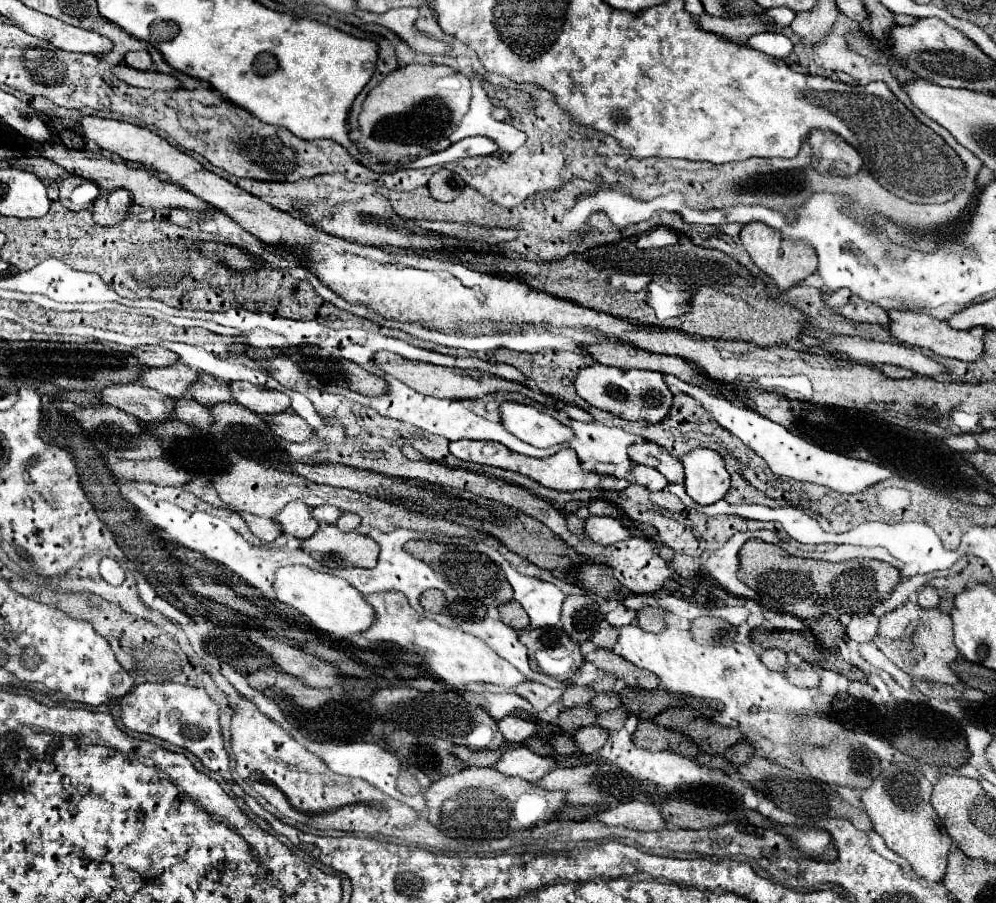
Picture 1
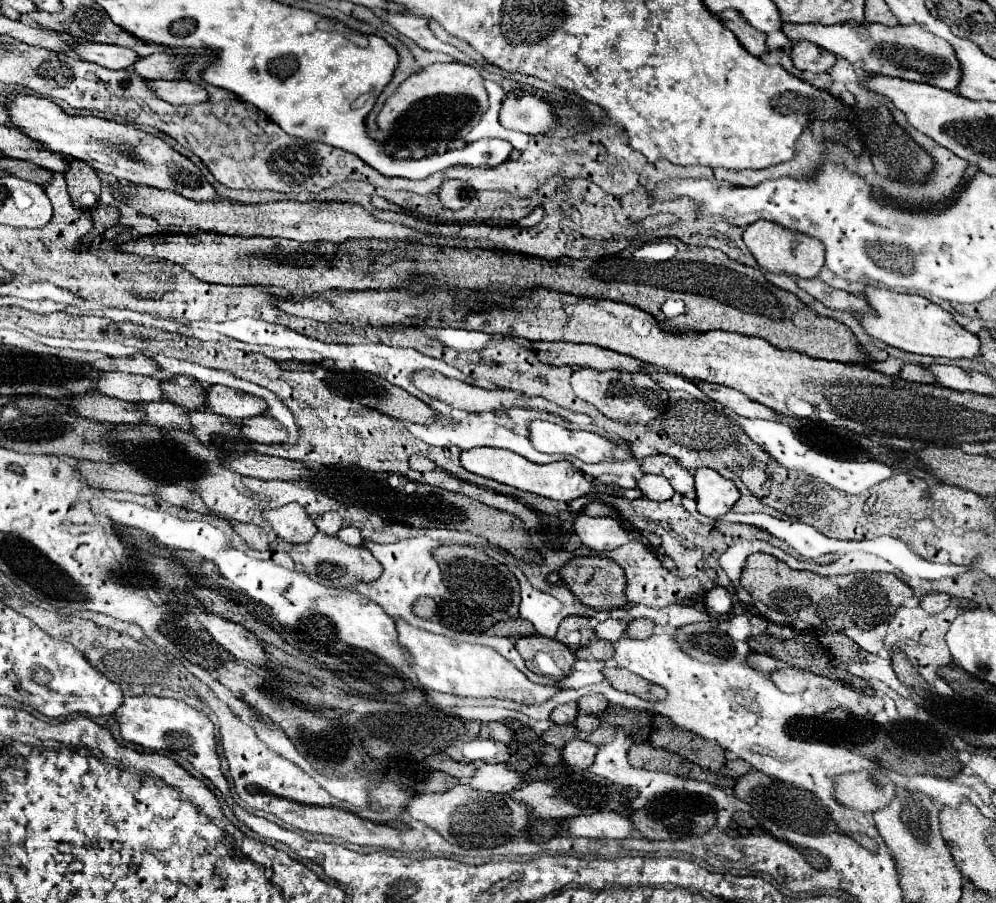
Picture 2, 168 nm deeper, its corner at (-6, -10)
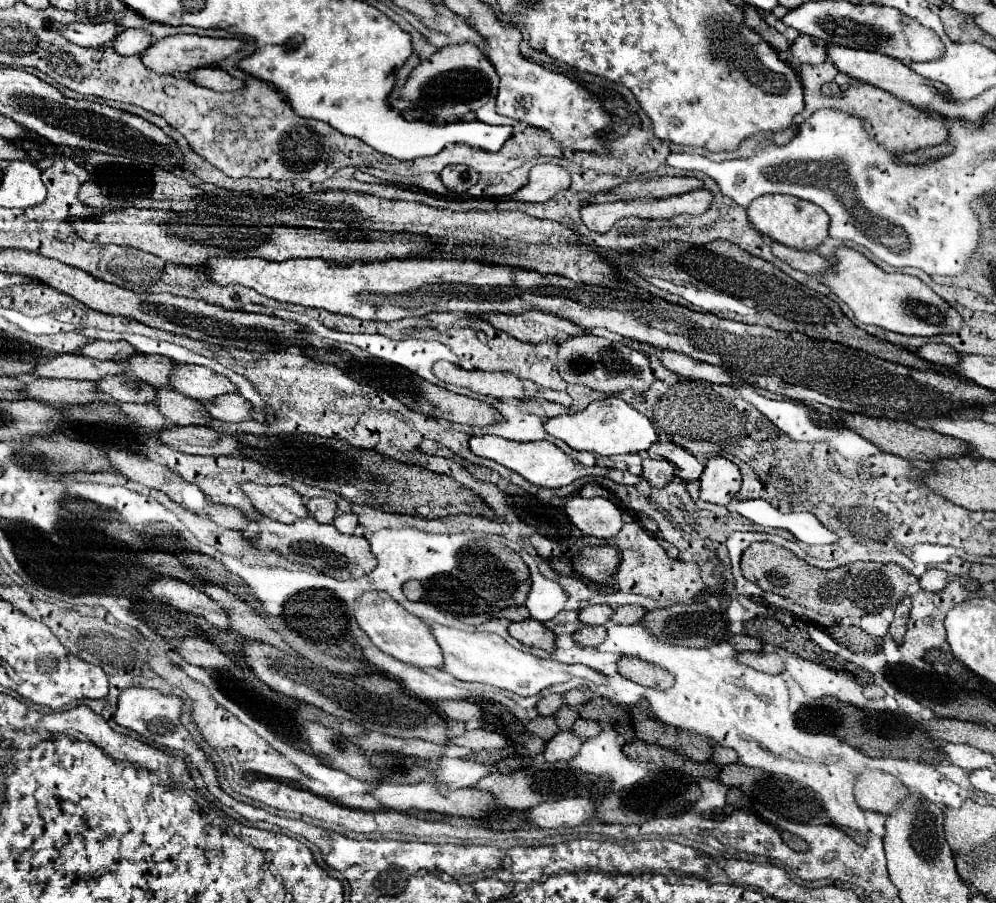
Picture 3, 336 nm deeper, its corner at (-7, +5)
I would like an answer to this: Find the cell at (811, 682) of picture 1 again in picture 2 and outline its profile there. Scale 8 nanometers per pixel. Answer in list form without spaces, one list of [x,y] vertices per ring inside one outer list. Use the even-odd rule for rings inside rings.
[[[781,668],[781,670],[775,670],[769,674],[771,682],[783,690],[783,692],[789,692],[789,694],[797,694],[797,692],[803,692],[807,688],[807,682],[803,678],[803,674],[795,668]]]

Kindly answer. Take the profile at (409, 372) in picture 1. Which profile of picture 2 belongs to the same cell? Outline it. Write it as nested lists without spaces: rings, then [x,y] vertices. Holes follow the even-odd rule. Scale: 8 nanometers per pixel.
[[[423,370],[423,372],[417,372],[415,378],[413,378],[415,386],[419,390],[423,390],[425,394],[433,396],[433,398],[439,398],[455,408],[461,408],[461,410],[467,410],[467,412],[495,412],[495,410],[507,410],[507,408],[533,408],[533,410],[545,410],[545,412],[551,412],[551,414],[557,414],[561,416],[563,420],[567,422],[573,422],[573,424],[579,424],[579,426],[587,426],[591,424],[591,418],[585,416],[585,414],[575,414],[575,412],[569,412],[557,404],[551,404],[551,402],[545,402],[543,398],[527,398],[525,394],[521,392],[515,392],[515,390],[501,390],[501,388],[495,388],[495,390],[483,390],[483,388],[477,388],[477,386],[471,386],[471,384],[465,384],[465,382],[459,382],[459,380],[453,380],[453,378],[447,378],[439,372],[431,372],[431,370]]]

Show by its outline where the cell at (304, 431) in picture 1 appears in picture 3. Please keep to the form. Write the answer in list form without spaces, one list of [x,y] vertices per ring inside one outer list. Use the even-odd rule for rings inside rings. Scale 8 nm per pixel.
[[[238,393],[222,395],[222,397],[216,397],[214,401],[206,401],[206,409],[214,419],[232,421],[232,423],[250,421],[254,413],[254,407],[246,403],[244,397],[238,397]]]

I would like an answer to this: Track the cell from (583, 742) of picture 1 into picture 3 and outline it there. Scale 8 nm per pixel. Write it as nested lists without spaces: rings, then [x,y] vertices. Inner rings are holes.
[[[560,731],[558,735],[554,735],[546,749],[544,749],[544,759],[546,761],[570,761],[572,757],[578,755],[578,751],[582,749],[584,739],[578,737],[572,731]]]

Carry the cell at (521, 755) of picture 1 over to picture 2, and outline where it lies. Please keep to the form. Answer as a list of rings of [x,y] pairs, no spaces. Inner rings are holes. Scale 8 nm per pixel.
[[[477,762],[475,774],[463,782],[469,784],[473,790],[481,792],[511,792],[513,788],[521,788],[521,784],[525,784],[523,776],[519,772],[509,770],[505,764],[485,762]]]

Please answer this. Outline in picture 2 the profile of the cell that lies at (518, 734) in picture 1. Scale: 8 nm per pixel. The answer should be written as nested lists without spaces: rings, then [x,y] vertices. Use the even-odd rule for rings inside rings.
[[[489,722],[487,730],[489,730],[489,738],[499,740],[503,744],[509,744],[513,740],[513,732],[505,724],[501,724],[501,722]]]

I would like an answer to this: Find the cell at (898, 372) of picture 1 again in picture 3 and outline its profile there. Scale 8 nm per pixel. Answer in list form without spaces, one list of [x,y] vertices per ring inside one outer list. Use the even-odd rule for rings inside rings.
[[[928,343],[916,351],[918,357],[932,365],[946,365],[946,367],[956,367],[960,355],[948,347],[948,345],[938,345],[938,343]]]

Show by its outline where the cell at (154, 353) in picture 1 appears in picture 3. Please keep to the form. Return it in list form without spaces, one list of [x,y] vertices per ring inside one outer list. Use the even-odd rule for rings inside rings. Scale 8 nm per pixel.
[[[90,341],[80,353],[94,359],[126,361],[126,357],[132,357],[134,351],[134,345],[130,345],[128,341]]]

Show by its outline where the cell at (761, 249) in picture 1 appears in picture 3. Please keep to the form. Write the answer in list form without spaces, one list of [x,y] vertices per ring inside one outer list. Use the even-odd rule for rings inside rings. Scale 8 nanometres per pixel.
[[[762,195],[754,199],[748,207],[748,221],[758,233],[798,251],[816,251],[816,247],[828,237],[830,227],[830,219],[824,209],[790,195]]]

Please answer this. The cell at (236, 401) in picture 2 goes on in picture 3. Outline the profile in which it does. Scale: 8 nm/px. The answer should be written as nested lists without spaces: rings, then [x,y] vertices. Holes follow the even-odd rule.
[[[176,365],[170,385],[172,389],[198,401],[212,401],[214,397],[236,391],[228,377],[222,377],[200,365]]]

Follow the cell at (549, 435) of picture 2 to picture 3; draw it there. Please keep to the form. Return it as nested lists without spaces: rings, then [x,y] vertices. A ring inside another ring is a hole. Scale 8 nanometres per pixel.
[[[608,397],[604,401],[590,403],[584,411],[574,413],[574,415],[550,417],[544,421],[544,429],[548,435],[566,441],[576,451],[590,451],[604,457],[648,451],[648,447],[658,441],[652,421],[646,415],[638,413],[628,403],[624,403],[620,397]]]

